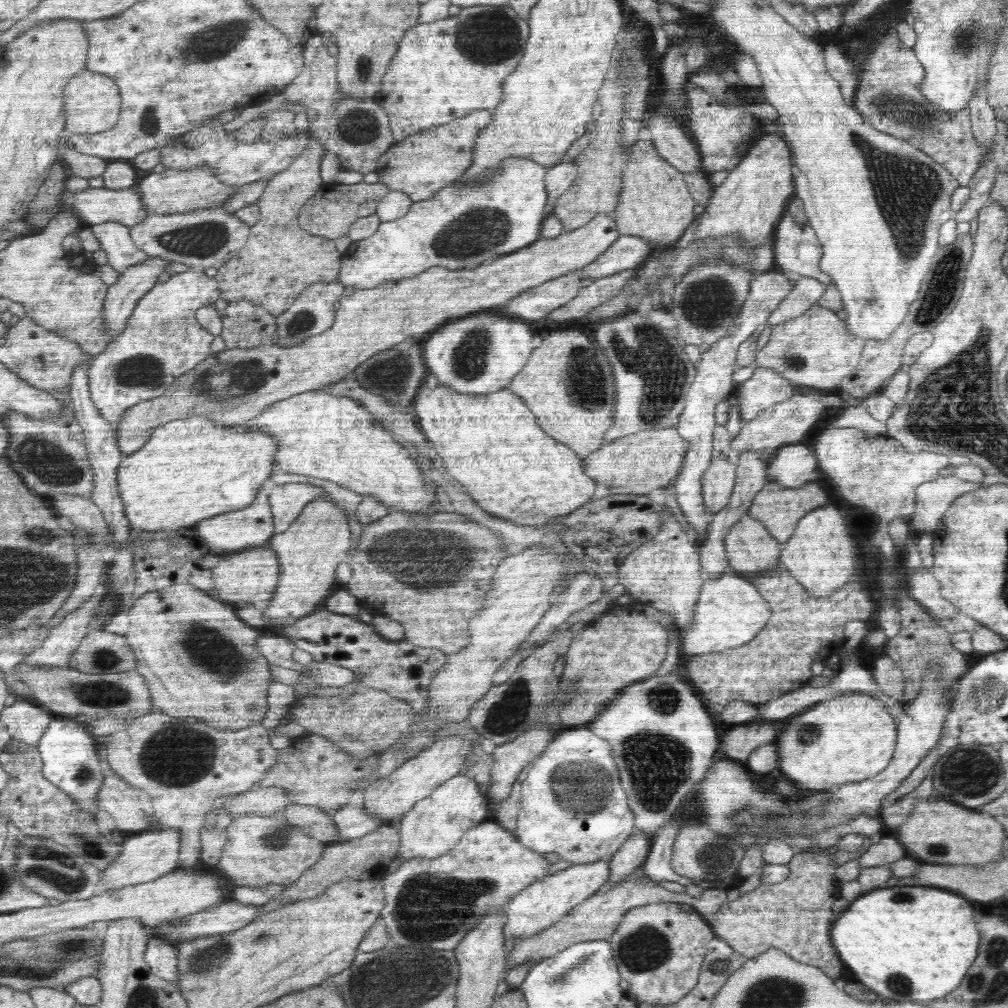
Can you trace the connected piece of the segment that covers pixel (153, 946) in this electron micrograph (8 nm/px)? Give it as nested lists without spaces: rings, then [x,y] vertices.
[[[152,935],[144,951],[144,961],[157,977],[174,982],[174,984],[177,982],[176,944]]]

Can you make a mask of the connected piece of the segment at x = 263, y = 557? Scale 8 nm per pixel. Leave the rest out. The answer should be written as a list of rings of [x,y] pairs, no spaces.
[[[264,547],[266,550],[248,550],[240,554],[220,554],[220,559],[216,566],[211,568],[213,578],[213,590],[216,594],[210,594],[222,602],[230,604],[242,602],[243,604],[253,604],[258,600],[270,600],[274,594],[274,586],[277,585],[279,577],[279,562],[277,554],[272,548]]]

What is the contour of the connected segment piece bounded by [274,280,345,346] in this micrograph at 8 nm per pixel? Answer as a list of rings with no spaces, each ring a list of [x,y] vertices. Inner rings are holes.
[[[339,280],[310,284],[300,292],[300,296],[296,298],[292,306],[277,317],[274,341],[280,346],[298,346],[300,342],[329,330],[334,325],[334,318],[336,318],[334,302],[339,300],[344,289],[345,286]]]

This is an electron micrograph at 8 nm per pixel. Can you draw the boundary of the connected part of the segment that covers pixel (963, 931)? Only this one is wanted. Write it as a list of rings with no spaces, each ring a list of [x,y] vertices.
[[[922,886],[878,887],[862,893],[838,917],[830,934],[840,960],[864,986],[884,998],[894,998],[896,1002],[904,1002],[906,996],[923,1005],[960,986],[978,956],[980,940],[974,924],[974,910],[964,898],[946,890]]]

